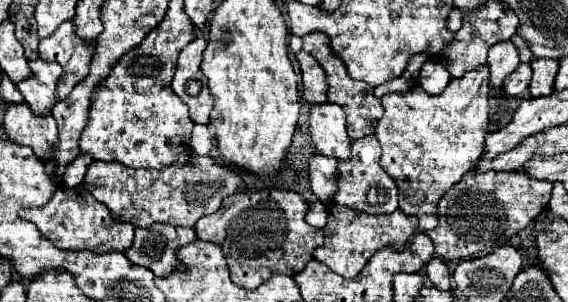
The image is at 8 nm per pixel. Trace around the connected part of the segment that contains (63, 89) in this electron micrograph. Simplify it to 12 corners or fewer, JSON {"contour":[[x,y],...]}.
{"contour":[[72,20],[40,40],[40,58],[64,68],[58,100],[88,76],[96,42],[76,36]]}

